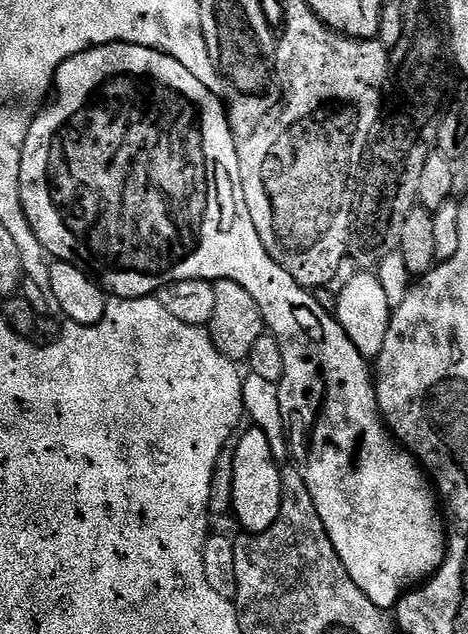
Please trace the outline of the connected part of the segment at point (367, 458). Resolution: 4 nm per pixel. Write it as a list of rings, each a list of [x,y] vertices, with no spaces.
[[[103,43],[100,47],[89,47],[87,51],[71,55],[56,71],[54,91],[55,87],[56,96],[53,97],[52,103],[45,102],[33,118],[26,133],[20,162],[22,205],[41,248],[45,252],[49,251],[53,260],[67,259],[90,269],[91,274],[113,296],[121,299],[148,297],[159,292],[165,283],[187,279],[229,279],[242,285],[242,289],[246,289],[250,297],[254,297],[260,316],[264,318],[265,328],[276,338],[282,349],[284,372],[278,386],[280,407],[285,413],[286,431],[290,436],[290,455],[292,451],[293,457],[296,458],[293,459],[295,466],[299,467],[300,475],[306,481],[310,497],[318,509],[318,517],[322,517],[322,525],[342,565],[346,565],[346,573],[354,577],[354,585],[358,585],[358,589],[362,589],[362,593],[366,593],[366,597],[370,597],[376,607],[395,608],[401,595],[423,584],[444,564],[446,523],[438,506],[437,492],[416,456],[398,445],[397,440],[390,434],[376,400],[376,384],[369,360],[365,359],[362,353],[358,353],[358,349],[336,320],[335,314],[329,308],[327,311],[312,296],[315,294],[309,288],[294,281],[294,277],[290,277],[290,273],[286,273],[286,269],[282,269],[282,265],[278,265],[278,261],[270,257],[266,245],[262,245],[262,237],[258,237],[258,229],[254,229],[254,221],[250,221],[250,209],[246,209],[246,193],[242,193],[238,161],[238,140],[228,124],[228,112],[221,96],[210,93],[210,89],[206,89],[206,85],[202,85],[202,81],[198,81],[198,77],[194,77],[194,73],[190,73],[190,69],[186,69],[186,65],[179,63],[174,56],[158,51],[155,47],[143,47],[137,43]]]

